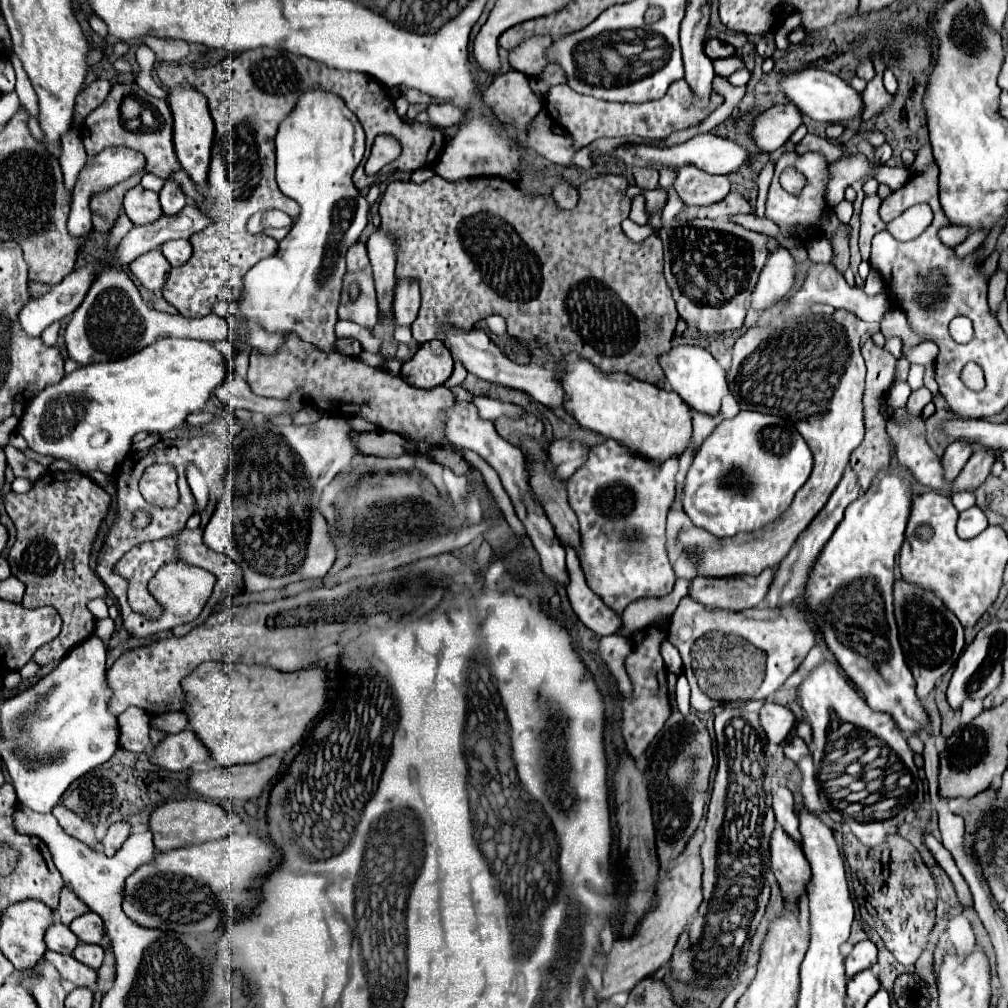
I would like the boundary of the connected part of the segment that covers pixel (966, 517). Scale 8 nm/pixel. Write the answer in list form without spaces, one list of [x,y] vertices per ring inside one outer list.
[[[972,506],[964,512],[960,512],[960,520],[958,520],[958,536],[968,540],[968,538],[974,538],[978,536],[982,530],[986,530],[988,526],[988,520],[986,520],[986,514],[978,508],[978,506]]]

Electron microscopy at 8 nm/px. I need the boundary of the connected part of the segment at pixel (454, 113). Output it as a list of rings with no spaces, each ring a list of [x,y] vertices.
[[[430,104],[428,116],[430,116],[430,122],[436,124],[438,128],[450,128],[462,122],[464,112],[462,108],[452,106],[452,104]]]

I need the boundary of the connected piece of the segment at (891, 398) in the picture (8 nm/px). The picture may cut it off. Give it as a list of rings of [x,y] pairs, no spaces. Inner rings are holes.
[[[896,382],[890,386],[888,394],[886,394],[886,404],[896,410],[896,408],[904,408],[906,400],[910,396],[910,386],[906,386],[906,382]]]

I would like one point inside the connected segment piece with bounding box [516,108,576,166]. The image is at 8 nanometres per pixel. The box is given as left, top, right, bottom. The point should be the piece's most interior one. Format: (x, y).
(539, 137)

